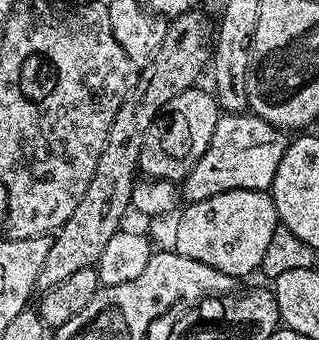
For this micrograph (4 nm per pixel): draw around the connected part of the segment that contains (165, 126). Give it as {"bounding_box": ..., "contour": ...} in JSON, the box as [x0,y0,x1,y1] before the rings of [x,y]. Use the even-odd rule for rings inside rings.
{"bounding_box":[139,87,222,183],"contour":[[[193,87],[175,95],[151,123],[139,163],[139,172],[145,178],[169,183],[183,182],[184,177],[190,175],[194,163],[198,163],[198,159],[202,159],[202,155],[212,146],[214,127],[222,110],[215,96],[207,88],[200,88]]]}

